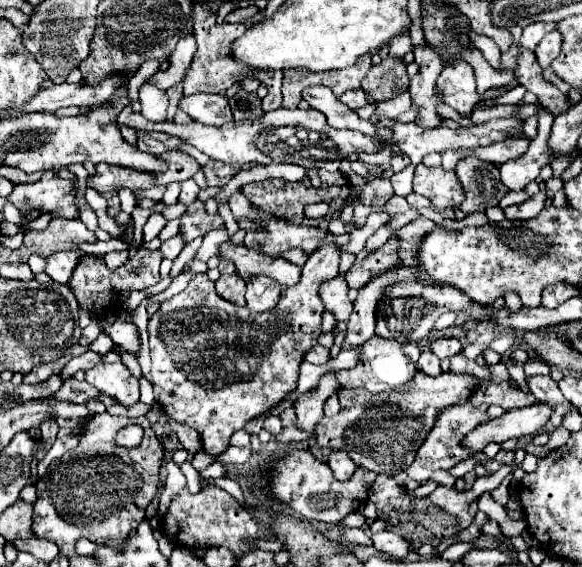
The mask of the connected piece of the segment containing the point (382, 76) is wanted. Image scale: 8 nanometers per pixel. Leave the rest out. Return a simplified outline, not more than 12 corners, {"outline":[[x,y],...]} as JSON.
{"outline":[[401,58],[371,66],[361,88],[377,102],[409,88]]}

